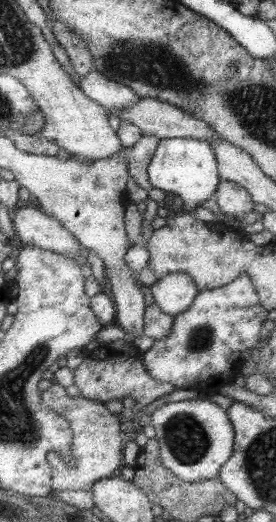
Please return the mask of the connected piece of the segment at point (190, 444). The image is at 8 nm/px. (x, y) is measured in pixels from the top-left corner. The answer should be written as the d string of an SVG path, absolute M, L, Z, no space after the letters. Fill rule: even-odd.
M174 401L166 403L152 411L150 426L154 428L160 460L166 469L169 469L178 479L188 483L211 480L219 475L222 468L231 459L234 452L234 427L224 409L210 401Z

